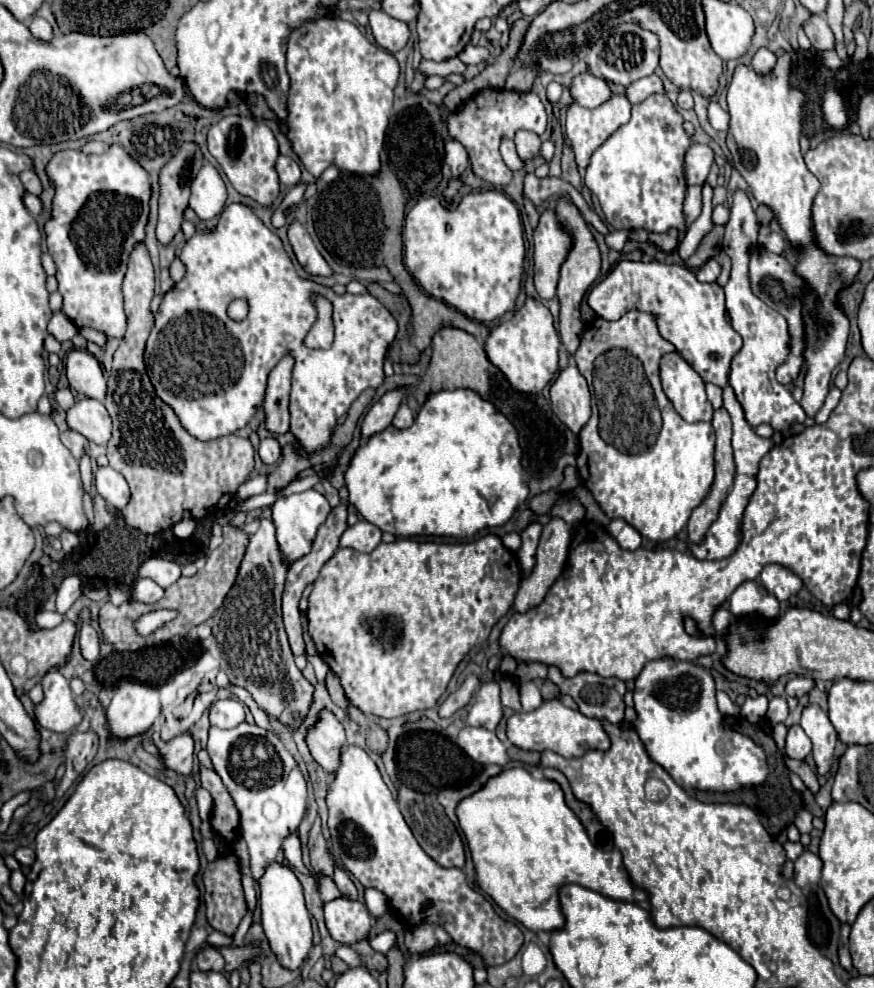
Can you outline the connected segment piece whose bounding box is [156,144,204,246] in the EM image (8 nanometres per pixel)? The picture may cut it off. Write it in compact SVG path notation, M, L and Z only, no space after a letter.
M184 144L180 146L180 150L176 152L176 158L172 158L172 162L168 162L168 166L164 166L164 170L160 172L160 200L158 200L158 242L168 246L172 242L172 238L180 232L182 220L184 220L184 212L188 206L188 196L190 196L190 184L194 180L194 176L198 174L200 166L202 166L202 154L198 146L192 144Z

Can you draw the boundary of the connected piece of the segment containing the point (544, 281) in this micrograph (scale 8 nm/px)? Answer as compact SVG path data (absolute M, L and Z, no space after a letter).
M546 210L534 230L534 286L540 298L548 300L556 296L558 272L570 244L570 234L556 222L554 212Z

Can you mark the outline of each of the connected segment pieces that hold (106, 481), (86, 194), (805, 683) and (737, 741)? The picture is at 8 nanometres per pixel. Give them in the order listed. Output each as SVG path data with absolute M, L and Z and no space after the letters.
M104 466L104 468L96 470L94 488L108 504L112 504L118 510L122 510L128 504L128 498L130 498L128 484L126 484L124 476L110 466Z
M112 144L110 150L100 156L86 156L80 150L58 152L48 162L46 174L54 184L56 194L52 200L50 218L44 224L44 232L46 232L48 252L56 264L56 280L60 284L58 292L64 296L62 312L78 328L88 326L98 332L104 332L108 338L120 338L124 334L124 328L127 327L121 291L127 263L123 262L128 262L127 254L131 253L135 244L143 242L145 238L145 227L150 214L150 198L152 198L152 184L148 178L148 170L144 170L124 150L124 146Z
M792 678L786 684L786 696L794 696L800 698L804 694L808 694L812 688L816 688L816 682L812 678Z
M672 658L648 662L634 688L634 708L638 712L634 726L648 756L684 790L728 792L762 784L768 776L764 750L723 724L714 694L714 680L702 666Z

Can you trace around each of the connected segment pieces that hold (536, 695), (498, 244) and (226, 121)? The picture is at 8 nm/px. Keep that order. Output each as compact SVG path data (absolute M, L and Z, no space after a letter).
M524 682L520 686L520 702L522 702L522 712L536 710L544 702L540 696L540 688L534 682Z
M477 190L462 196L454 206L446 206L440 198L420 200L404 222L404 264L412 278L436 300L454 306L470 320L496 320L514 308L520 292L524 264L522 220L516 204L500 190Z
M226 116L214 124L208 132L208 150L218 160L230 184L244 196L260 204L272 204L280 194L278 174L274 170L278 158L278 142L274 132L264 120L254 120L246 116Z

